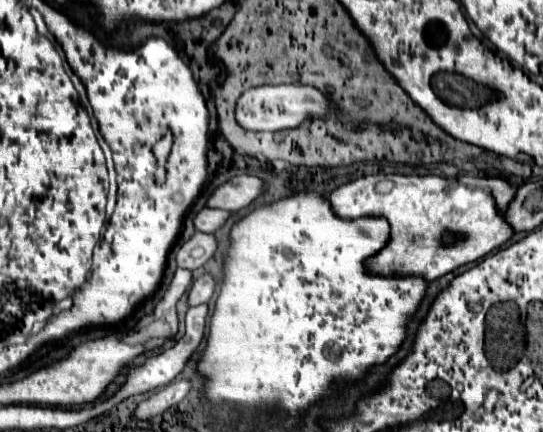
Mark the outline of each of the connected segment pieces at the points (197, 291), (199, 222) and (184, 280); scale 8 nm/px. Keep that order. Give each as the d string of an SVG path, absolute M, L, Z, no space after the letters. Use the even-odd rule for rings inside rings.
M200 275L190 287L188 307L196 307L196 305L202 305L202 303L208 303L212 293L214 293L214 279L212 279L212 275Z
M202 209L196 213L194 217L194 227L196 231L202 231L202 233L214 233L218 227L224 225L224 221L230 217L230 213L224 213L220 209Z
M176 269L170 285L168 285L168 291L164 293L164 297L158 301L158 307L160 309L176 309L176 301L188 291L192 283L192 273L184 271L184 269Z

